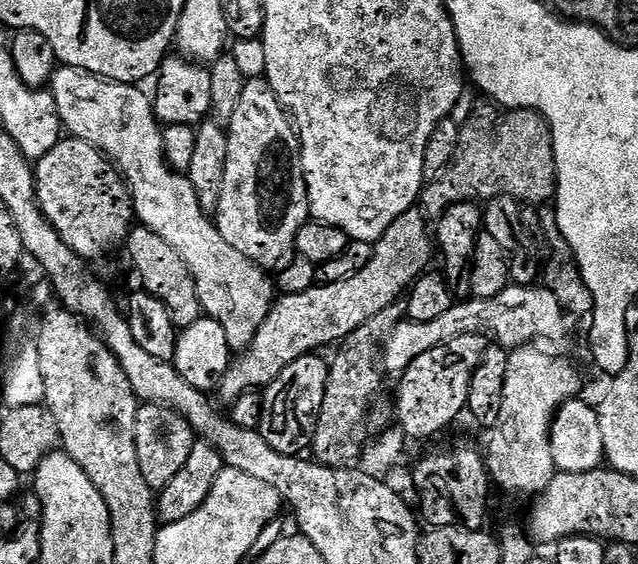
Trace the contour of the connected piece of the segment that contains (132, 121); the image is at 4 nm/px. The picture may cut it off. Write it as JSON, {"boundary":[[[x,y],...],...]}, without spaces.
{"boundary":[[[59,65],[50,75],[48,93],[54,97],[58,109],[58,119],[62,122],[65,133],[71,138],[79,138],[95,148],[111,163],[118,165],[126,186],[130,189],[129,205],[132,214],[138,218],[145,229],[156,232],[164,244],[168,244],[180,256],[183,267],[188,271],[188,277],[198,297],[201,313],[208,318],[215,318],[224,330],[226,343],[231,351],[241,352],[252,340],[260,324],[266,318],[272,305],[272,282],[263,267],[255,266],[236,248],[232,248],[220,236],[218,227],[212,221],[207,211],[200,204],[198,193],[185,173],[171,169],[166,162],[165,150],[162,144],[163,127],[154,116],[154,103],[151,95],[146,94],[134,84],[110,82],[106,78],[97,78],[83,70],[71,66]]]}

